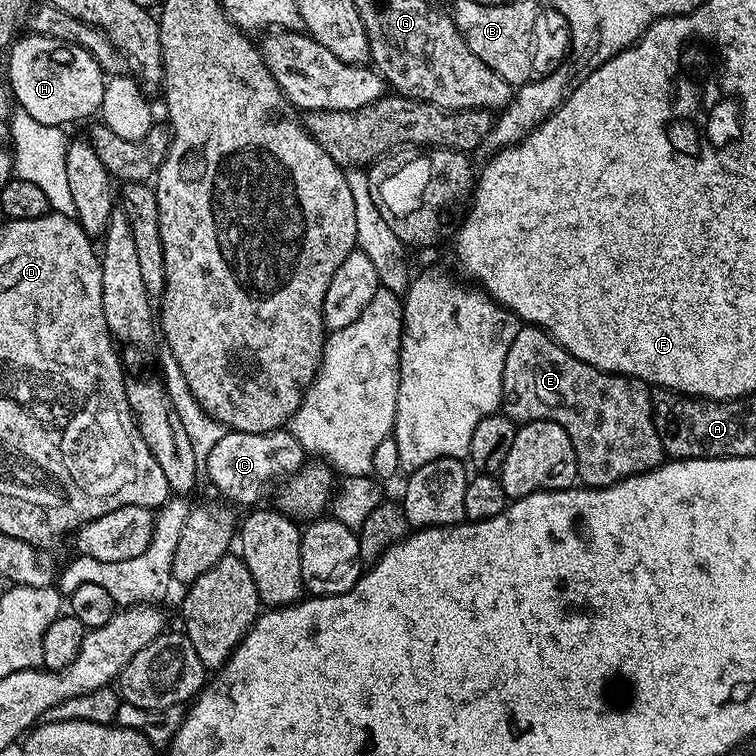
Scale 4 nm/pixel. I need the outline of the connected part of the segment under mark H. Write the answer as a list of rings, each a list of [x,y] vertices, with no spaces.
[[[39,34],[27,35],[21,35],[6,52],[6,79],[19,111],[30,114],[34,122],[61,126],[69,126],[87,116],[95,117],[100,110],[106,83],[106,74],[100,68],[100,63],[77,44],[58,42]]]

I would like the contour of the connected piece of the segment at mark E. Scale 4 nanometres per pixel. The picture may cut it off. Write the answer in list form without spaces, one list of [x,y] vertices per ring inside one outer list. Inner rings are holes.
[[[524,326],[517,331],[506,354],[502,394],[503,415],[517,422],[553,420],[566,430],[566,434],[570,434],[570,442],[576,451],[576,475],[581,485],[605,488],[665,463],[666,453],[662,446],[662,438],[652,417],[653,393],[649,385],[643,380],[634,380],[631,376],[603,372],[574,358],[574,354],[567,352],[542,328]]]

